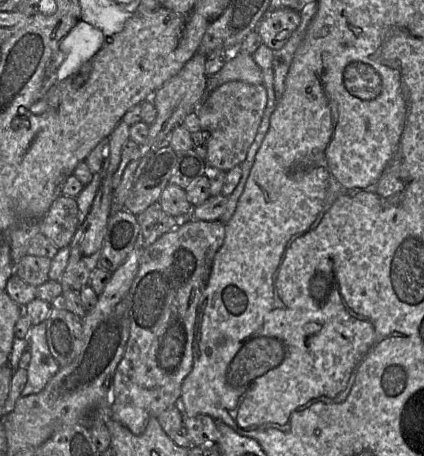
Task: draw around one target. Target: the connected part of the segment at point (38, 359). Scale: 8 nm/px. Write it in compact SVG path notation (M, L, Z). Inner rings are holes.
M45 321L32 325L25 339L31 358L27 368L26 385L21 393L23 397L41 392L61 368L50 353Z

